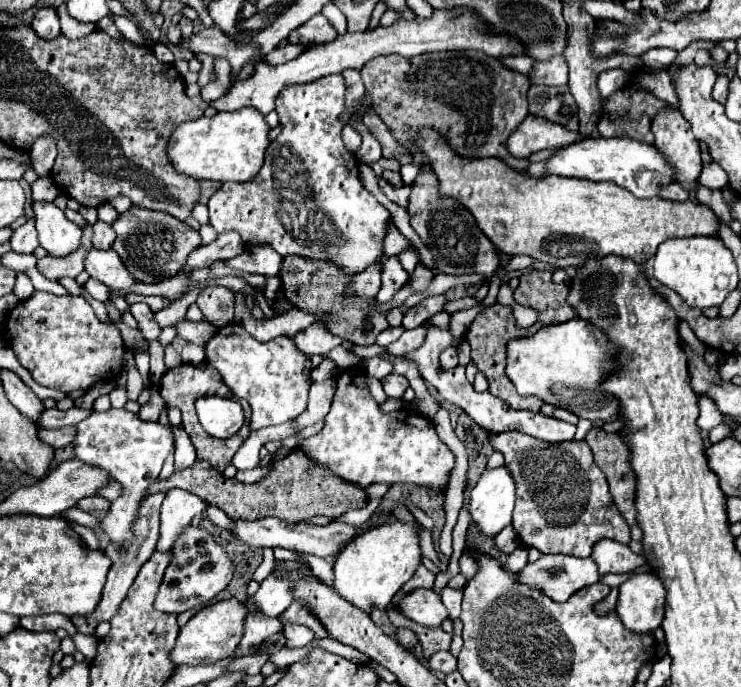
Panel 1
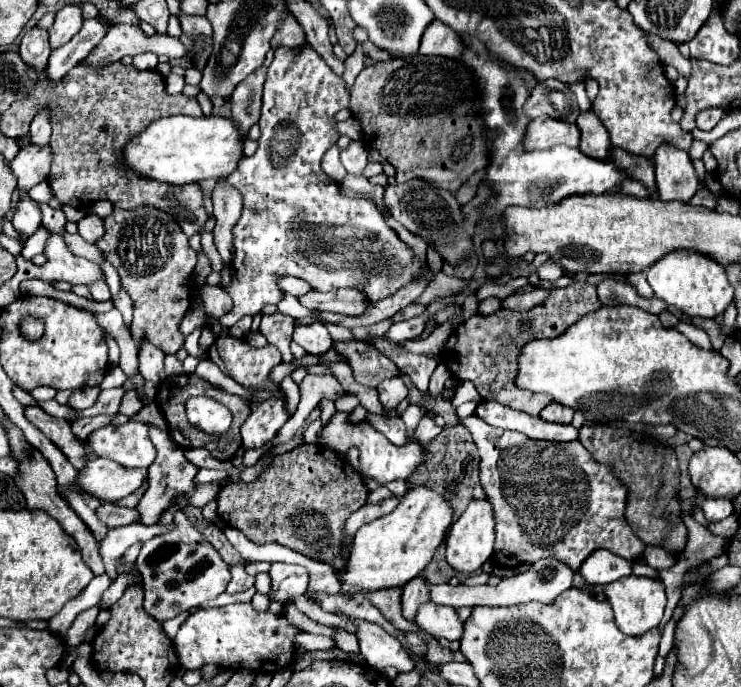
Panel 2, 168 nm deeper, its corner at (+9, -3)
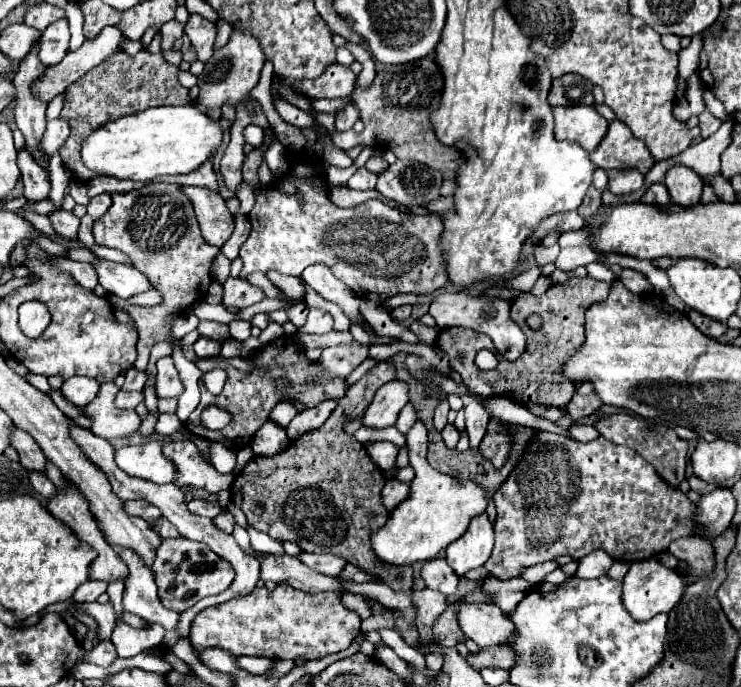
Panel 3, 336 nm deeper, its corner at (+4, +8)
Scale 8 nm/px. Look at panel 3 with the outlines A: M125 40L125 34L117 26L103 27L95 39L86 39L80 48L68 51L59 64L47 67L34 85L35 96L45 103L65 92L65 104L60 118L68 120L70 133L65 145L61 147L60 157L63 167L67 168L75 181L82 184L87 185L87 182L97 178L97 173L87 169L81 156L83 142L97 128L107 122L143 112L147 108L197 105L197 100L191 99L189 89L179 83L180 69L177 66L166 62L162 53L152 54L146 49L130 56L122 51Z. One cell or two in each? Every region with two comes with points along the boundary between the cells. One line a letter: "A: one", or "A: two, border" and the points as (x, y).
A: two, border (121, 51), (117, 51), (90, 69), (76, 79), (65, 91)

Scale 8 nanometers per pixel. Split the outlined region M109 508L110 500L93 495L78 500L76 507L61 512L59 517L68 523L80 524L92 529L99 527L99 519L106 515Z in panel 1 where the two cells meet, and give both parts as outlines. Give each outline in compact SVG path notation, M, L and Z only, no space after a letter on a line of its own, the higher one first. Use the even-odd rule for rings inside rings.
M93 495L78 500L76 508L85 510L85 513L89 513L91 516L101 519L102 516L106 515L107 509L110 508L110 500L106 500L98 495Z
M69 508L67 511L61 512L59 517L68 521L68 523L80 524L90 529L99 527L99 519L85 513L85 510L80 508Z

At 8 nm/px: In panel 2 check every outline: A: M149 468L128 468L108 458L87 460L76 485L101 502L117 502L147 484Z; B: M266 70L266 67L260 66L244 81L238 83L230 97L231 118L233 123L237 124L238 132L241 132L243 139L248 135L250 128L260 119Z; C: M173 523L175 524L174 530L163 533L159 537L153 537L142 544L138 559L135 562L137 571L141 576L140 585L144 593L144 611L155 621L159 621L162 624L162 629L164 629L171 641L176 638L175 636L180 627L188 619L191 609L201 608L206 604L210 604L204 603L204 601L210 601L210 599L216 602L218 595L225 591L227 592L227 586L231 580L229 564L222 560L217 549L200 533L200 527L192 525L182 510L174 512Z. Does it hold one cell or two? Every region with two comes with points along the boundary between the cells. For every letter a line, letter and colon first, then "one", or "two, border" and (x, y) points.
A: one
B: one
C: two, border (189, 612), (184, 610), (160, 623)

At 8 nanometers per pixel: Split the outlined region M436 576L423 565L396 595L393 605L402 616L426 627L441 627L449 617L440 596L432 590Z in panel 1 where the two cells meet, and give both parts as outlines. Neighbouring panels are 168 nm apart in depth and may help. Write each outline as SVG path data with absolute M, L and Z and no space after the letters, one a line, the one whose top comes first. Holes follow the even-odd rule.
M420 565L408 582L403 584L400 593L411 592L416 590L416 588L432 589L435 578L436 576L428 568Z
M432 589L416 590L396 595L393 605L402 616L426 627L441 627L449 617L440 596Z

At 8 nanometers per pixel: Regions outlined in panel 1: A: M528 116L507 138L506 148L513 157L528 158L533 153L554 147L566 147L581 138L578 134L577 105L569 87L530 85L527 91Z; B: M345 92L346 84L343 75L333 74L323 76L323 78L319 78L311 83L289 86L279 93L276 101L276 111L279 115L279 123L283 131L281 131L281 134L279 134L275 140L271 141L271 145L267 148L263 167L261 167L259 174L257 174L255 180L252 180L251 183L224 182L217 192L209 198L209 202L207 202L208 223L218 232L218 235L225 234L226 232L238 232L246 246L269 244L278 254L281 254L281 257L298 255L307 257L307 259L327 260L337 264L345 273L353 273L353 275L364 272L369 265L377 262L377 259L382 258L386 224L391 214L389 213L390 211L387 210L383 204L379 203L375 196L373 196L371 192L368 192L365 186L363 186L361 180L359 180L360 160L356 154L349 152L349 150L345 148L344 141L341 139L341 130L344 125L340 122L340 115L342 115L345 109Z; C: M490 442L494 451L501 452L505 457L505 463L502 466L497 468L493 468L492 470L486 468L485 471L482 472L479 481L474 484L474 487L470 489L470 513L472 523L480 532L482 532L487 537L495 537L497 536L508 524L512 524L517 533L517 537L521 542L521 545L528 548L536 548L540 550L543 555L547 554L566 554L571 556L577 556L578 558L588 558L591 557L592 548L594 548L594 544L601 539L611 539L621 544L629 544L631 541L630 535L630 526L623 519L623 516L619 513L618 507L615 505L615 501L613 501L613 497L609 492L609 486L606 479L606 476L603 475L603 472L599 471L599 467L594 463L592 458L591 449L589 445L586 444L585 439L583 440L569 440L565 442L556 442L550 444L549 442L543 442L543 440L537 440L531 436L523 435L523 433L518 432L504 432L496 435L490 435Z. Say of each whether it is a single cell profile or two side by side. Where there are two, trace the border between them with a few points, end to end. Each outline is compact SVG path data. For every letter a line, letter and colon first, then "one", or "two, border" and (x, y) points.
A: two, border (528, 114), (539, 115), (561, 124), (568, 130), (577, 132)
B: one
C: two, border (504, 465), (514, 479), (515, 485), (515, 500), (511, 513), (512, 523)

